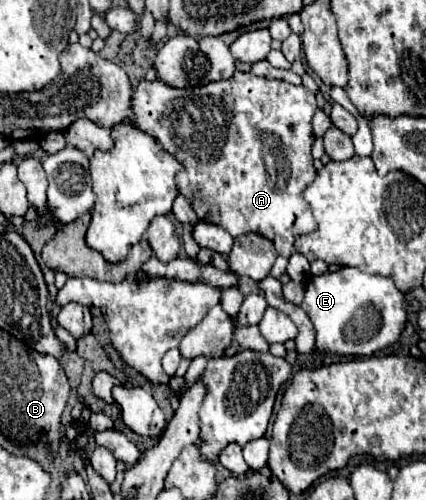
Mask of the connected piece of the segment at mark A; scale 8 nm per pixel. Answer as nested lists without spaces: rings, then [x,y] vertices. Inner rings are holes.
[[[235,71],[231,79],[187,89],[171,87],[159,79],[141,79],[133,89],[131,109],[133,117],[129,123],[151,135],[185,167],[181,173],[177,173],[177,187],[201,221],[219,225],[233,237],[243,233],[263,235],[275,243],[277,253],[283,257],[293,253],[293,243],[301,233],[311,233],[317,229],[313,211],[303,199],[305,187],[313,183],[317,175],[311,157],[311,145],[315,139],[311,119],[317,103],[315,95],[311,99],[311,93],[303,85],[273,81],[241,71]],[[265,155],[275,155],[273,169],[267,167]]]

